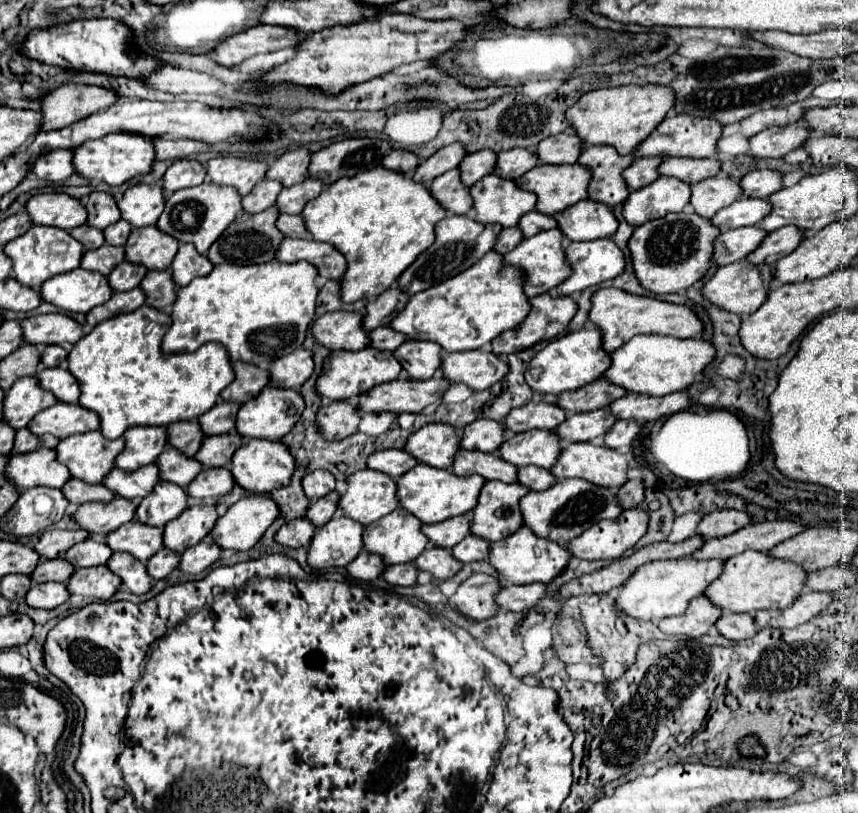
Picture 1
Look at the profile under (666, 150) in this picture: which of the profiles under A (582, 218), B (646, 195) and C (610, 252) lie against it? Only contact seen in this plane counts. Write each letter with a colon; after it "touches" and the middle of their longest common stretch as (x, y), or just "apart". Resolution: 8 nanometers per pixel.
A: apart
B: apart
C: apart

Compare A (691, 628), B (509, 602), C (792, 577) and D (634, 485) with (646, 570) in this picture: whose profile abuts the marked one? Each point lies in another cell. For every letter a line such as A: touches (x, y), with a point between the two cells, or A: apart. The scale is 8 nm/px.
A: touches (681, 612)
B: apart
C: touches (716, 577)
D: apart

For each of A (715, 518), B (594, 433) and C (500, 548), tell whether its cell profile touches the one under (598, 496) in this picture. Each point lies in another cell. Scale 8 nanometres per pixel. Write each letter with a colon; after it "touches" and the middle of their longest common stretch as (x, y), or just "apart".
A: apart
B: apart
C: touches (543, 538)

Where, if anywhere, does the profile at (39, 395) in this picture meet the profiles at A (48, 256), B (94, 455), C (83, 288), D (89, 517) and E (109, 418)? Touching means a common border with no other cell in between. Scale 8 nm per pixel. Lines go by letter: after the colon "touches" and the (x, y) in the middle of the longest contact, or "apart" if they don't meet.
A: apart
B: apart
C: apart
D: apart
E: apart

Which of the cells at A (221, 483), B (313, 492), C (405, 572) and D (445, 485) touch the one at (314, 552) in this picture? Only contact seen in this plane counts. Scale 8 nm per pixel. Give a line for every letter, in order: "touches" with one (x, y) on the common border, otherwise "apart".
A: apart
B: apart
C: apart
D: apart

